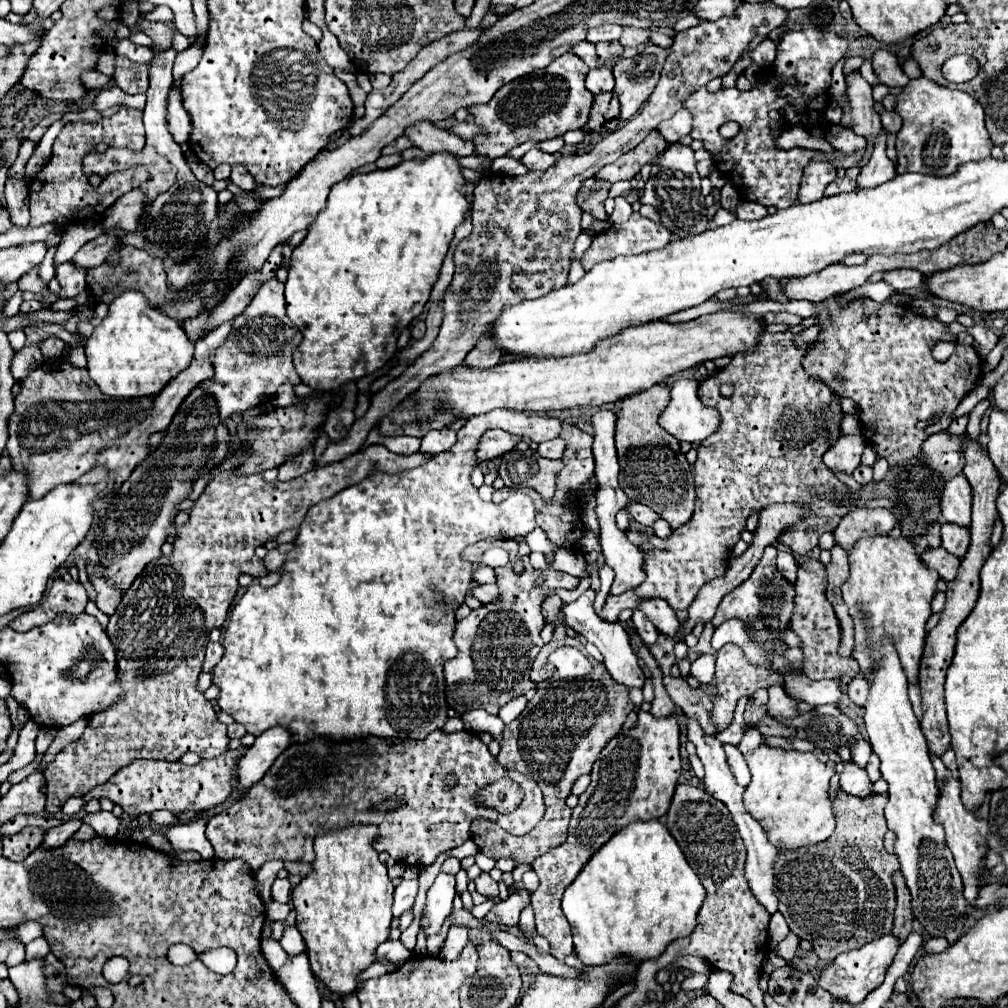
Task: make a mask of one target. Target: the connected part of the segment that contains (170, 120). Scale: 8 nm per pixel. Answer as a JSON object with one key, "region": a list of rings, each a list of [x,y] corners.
{"region":[[[173,86],[167,98],[167,130],[173,134],[173,140],[177,144],[183,144],[189,142],[191,129],[190,116],[181,104],[181,92],[177,86]]]}

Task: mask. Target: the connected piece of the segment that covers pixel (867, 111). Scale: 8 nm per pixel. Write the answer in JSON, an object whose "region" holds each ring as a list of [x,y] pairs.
{"region":[[[851,72],[845,76],[847,80],[847,96],[851,102],[851,114],[853,114],[853,132],[861,136],[877,136],[881,132],[881,120],[879,114],[873,108],[873,96],[871,86],[863,80],[859,72]]]}

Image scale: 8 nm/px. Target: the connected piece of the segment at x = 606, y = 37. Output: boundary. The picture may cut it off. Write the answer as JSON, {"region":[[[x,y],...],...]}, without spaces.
{"region":[[[603,24],[603,26],[597,26],[597,28],[591,28],[587,32],[587,40],[597,44],[597,42],[611,42],[611,40],[617,40],[621,36],[623,28],[621,26],[613,26],[613,24]]]}

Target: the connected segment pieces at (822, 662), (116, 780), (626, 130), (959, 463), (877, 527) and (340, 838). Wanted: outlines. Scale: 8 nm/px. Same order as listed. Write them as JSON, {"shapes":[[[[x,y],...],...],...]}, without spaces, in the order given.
{"shapes":[[[[807,560],[799,566],[799,576],[795,582],[795,612],[791,618],[791,630],[803,640],[805,648],[805,674],[811,680],[823,680],[823,678],[841,678],[841,676],[855,676],[859,672],[859,664],[853,658],[841,658],[837,648],[841,642],[841,628],[839,620],[835,618],[833,606],[825,598],[827,578],[825,578],[825,566],[819,560]]],[[[227,750],[213,760],[201,760],[195,766],[185,766],[183,762],[161,762],[161,760],[133,760],[121,768],[109,782],[89,790],[83,800],[109,798],[113,804],[121,806],[125,814],[139,816],[151,814],[155,810],[169,810],[173,814],[193,810],[203,812],[227,800],[233,784],[233,768],[237,768],[239,750]]],[[[743,2],[731,18],[725,16],[717,22],[701,22],[695,28],[675,34],[675,42],[661,70],[661,80],[657,88],[645,102],[643,110],[637,112],[633,120],[627,120],[623,128],[599,140],[585,154],[559,158],[557,164],[549,168],[549,172],[541,174],[529,170],[523,176],[483,176],[473,192],[473,232],[463,238],[455,250],[455,276],[445,290],[445,318],[439,336],[435,338],[431,348],[419,358],[415,358],[397,380],[389,382],[381,392],[371,398],[367,414],[353,424],[343,442],[329,444],[315,466],[337,462],[347,458],[349,454],[355,454],[363,446],[369,430],[401,400],[405,400],[405,396],[413,394],[413,390],[421,386],[421,380],[427,380],[429,376],[463,364],[465,356],[475,348],[485,328],[493,320],[497,320],[505,306],[535,300],[545,296],[553,288],[565,286],[571,266],[569,256],[577,236],[581,234],[581,208],[577,208],[575,202],[575,194],[581,184],[587,178],[597,176],[603,166],[615,162],[621,154],[641,144],[647,134],[655,130],[663,120],[671,118],[697,88],[705,86],[713,78],[725,76],[755,36],[767,36],[773,28],[779,28],[785,18],[787,10],[775,6],[773,2]]],[[[947,430],[933,434],[929,440],[925,440],[923,456],[925,464],[929,464],[929,470],[943,478],[953,478],[961,474],[965,466],[963,440],[961,436],[951,436]]],[[[857,508],[849,516],[845,516],[837,530],[833,532],[837,546],[841,546],[845,552],[851,552],[855,542],[867,536],[879,536],[889,534],[895,526],[895,516],[887,508]]],[[[353,826],[353,828],[343,828],[343,830],[335,830],[335,832],[325,832],[325,834],[319,834],[315,838],[315,862],[313,862],[313,872],[309,876],[303,878],[303,882],[299,882],[295,888],[293,888],[293,906],[297,910],[297,928],[305,940],[305,946],[307,946],[307,954],[309,954],[309,960],[311,960],[311,970],[313,974],[335,994],[339,996],[349,996],[353,992],[359,990],[359,974],[363,970],[367,970],[373,962],[375,962],[375,952],[377,952],[377,946],[381,942],[385,942],[389,938],[389,924],[391,924],[391,906],[393,906],[393,884],[387,876],[387,868],[385,864],[379,862],[377,858],[377,852],[373,850],[371,846],[371,840],[373,836],[377,834],[377,826]]]]}

